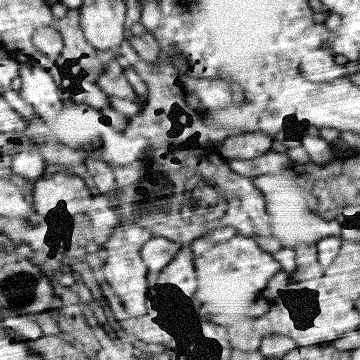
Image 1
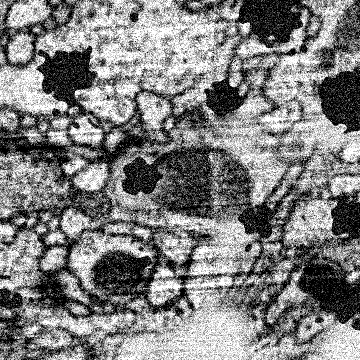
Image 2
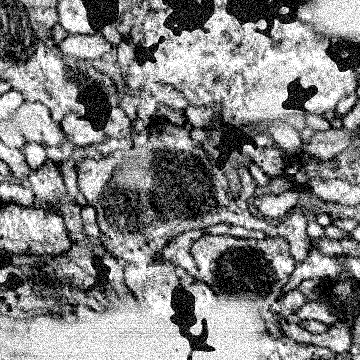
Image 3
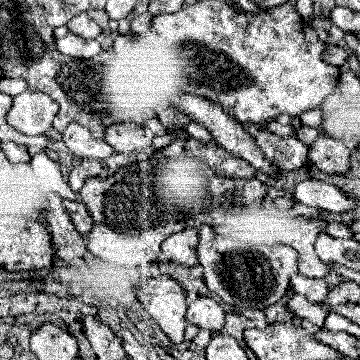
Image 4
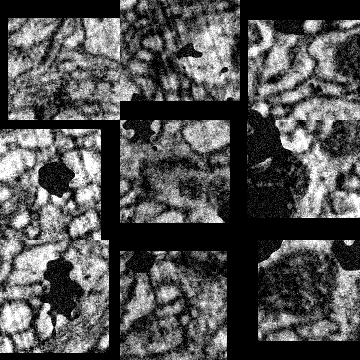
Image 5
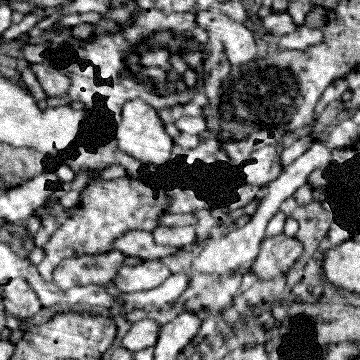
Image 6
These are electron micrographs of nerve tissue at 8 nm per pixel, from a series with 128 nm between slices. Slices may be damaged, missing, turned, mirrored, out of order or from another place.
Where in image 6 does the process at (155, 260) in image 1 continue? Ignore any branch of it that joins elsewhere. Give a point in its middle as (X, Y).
(167, 237)

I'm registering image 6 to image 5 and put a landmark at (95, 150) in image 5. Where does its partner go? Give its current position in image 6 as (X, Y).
(354, 141)

